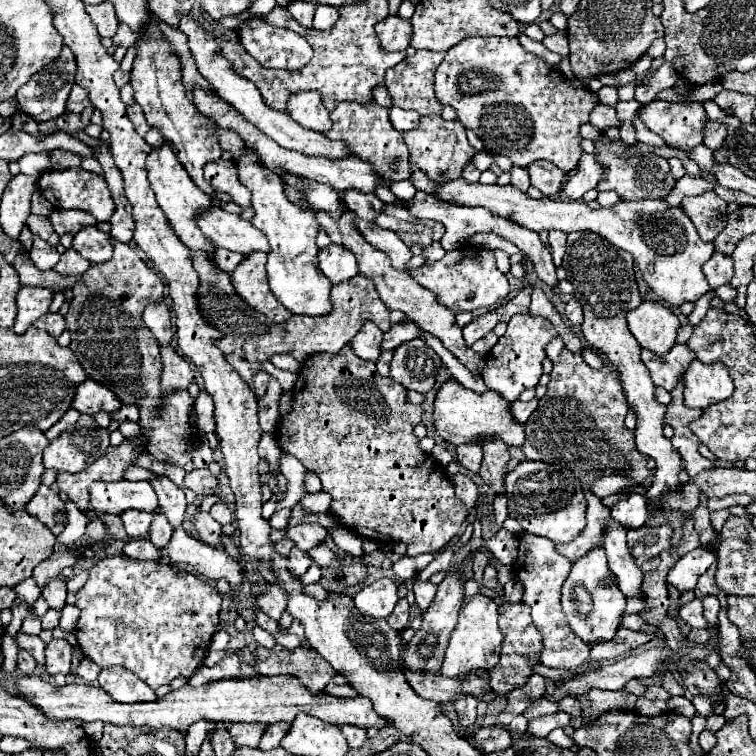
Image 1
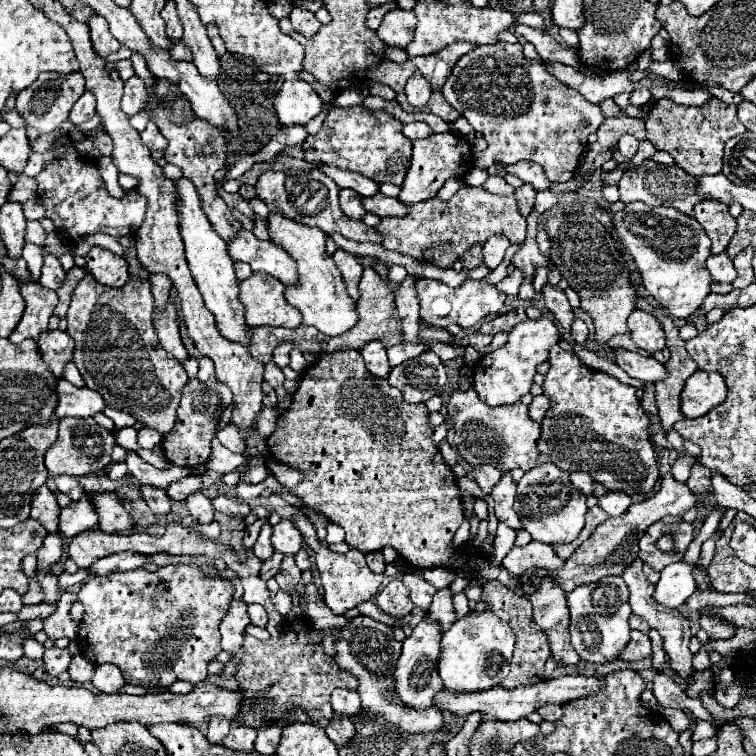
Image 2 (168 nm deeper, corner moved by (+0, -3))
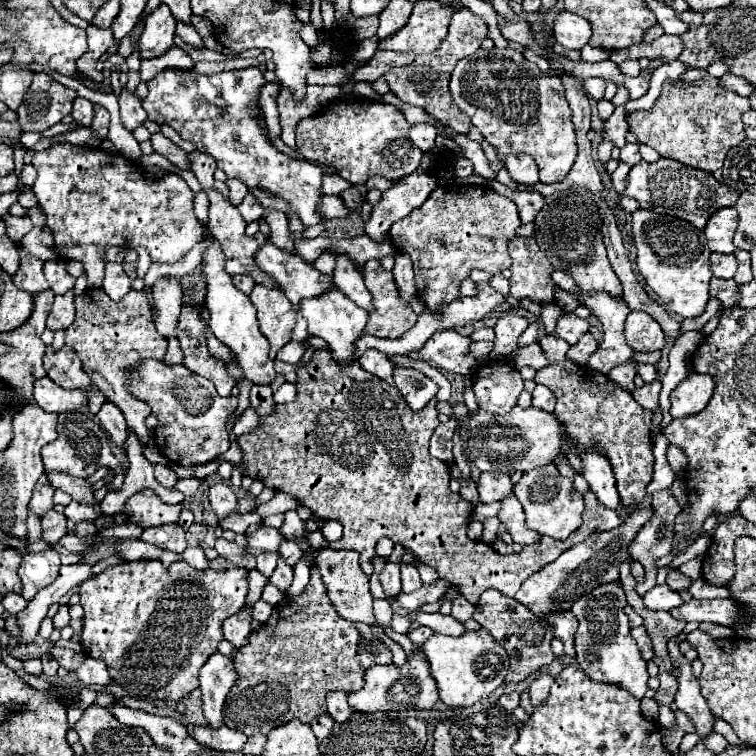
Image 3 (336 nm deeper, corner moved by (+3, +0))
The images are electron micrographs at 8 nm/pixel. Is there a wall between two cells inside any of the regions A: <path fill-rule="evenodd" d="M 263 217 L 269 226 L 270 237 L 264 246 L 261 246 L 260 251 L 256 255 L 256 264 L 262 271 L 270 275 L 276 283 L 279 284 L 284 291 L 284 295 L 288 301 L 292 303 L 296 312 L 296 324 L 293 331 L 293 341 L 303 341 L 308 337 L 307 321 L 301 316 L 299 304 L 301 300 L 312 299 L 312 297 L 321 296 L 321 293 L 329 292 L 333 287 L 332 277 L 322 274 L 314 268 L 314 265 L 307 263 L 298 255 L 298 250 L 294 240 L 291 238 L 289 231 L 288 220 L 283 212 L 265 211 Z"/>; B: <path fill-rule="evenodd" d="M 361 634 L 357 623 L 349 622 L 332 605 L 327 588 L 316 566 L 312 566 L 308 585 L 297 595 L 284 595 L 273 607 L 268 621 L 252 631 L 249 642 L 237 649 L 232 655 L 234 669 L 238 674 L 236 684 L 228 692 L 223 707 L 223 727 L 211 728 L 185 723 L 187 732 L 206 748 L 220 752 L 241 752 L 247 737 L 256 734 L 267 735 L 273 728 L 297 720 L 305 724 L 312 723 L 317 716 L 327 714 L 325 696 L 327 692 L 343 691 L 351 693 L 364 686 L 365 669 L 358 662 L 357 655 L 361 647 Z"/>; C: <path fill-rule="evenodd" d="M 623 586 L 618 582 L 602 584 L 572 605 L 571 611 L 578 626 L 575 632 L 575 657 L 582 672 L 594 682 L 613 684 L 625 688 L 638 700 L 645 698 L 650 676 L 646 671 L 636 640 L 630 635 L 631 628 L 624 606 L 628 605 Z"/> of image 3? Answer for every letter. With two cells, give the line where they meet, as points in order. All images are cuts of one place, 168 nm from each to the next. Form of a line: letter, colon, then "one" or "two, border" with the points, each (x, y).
A: two, border (268, 241), (271, 241), (283, 251), (297, 255)
B: two, border (223, 725), (225, 724), (233, 729), (237, 729), (247, 736)
C: one

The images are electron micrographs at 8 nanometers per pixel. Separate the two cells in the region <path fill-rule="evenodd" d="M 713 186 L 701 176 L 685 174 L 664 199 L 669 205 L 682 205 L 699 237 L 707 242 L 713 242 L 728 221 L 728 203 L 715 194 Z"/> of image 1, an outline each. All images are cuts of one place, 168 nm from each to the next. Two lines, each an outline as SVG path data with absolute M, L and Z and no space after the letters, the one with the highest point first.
M685 174L682 178L678 178L671 195L667 196L664 201L669 205L682 205L682 201L686 199L686 197L706 194L706 192L714 190L713 186L711 182L707 182L707 180L701 176L689 176L689 174Z
M715 191L686 197L682 201L682 208L693 222L699 237L707 242L713 242L727 225L727 205Z

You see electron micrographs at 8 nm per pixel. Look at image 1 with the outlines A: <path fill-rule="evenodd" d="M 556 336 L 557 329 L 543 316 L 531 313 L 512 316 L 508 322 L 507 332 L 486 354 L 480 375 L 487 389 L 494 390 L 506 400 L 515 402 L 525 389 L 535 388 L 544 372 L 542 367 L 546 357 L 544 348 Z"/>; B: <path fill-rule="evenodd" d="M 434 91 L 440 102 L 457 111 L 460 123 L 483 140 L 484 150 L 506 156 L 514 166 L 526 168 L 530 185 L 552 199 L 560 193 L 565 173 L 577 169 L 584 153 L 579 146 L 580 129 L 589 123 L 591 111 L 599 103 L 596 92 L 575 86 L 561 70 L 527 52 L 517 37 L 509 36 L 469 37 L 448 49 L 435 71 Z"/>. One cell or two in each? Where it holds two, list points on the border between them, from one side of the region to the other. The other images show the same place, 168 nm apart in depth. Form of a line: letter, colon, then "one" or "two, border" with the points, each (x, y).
A: one
B: two, border (525, 167), (533, 161), (545, 159), (565, 172)

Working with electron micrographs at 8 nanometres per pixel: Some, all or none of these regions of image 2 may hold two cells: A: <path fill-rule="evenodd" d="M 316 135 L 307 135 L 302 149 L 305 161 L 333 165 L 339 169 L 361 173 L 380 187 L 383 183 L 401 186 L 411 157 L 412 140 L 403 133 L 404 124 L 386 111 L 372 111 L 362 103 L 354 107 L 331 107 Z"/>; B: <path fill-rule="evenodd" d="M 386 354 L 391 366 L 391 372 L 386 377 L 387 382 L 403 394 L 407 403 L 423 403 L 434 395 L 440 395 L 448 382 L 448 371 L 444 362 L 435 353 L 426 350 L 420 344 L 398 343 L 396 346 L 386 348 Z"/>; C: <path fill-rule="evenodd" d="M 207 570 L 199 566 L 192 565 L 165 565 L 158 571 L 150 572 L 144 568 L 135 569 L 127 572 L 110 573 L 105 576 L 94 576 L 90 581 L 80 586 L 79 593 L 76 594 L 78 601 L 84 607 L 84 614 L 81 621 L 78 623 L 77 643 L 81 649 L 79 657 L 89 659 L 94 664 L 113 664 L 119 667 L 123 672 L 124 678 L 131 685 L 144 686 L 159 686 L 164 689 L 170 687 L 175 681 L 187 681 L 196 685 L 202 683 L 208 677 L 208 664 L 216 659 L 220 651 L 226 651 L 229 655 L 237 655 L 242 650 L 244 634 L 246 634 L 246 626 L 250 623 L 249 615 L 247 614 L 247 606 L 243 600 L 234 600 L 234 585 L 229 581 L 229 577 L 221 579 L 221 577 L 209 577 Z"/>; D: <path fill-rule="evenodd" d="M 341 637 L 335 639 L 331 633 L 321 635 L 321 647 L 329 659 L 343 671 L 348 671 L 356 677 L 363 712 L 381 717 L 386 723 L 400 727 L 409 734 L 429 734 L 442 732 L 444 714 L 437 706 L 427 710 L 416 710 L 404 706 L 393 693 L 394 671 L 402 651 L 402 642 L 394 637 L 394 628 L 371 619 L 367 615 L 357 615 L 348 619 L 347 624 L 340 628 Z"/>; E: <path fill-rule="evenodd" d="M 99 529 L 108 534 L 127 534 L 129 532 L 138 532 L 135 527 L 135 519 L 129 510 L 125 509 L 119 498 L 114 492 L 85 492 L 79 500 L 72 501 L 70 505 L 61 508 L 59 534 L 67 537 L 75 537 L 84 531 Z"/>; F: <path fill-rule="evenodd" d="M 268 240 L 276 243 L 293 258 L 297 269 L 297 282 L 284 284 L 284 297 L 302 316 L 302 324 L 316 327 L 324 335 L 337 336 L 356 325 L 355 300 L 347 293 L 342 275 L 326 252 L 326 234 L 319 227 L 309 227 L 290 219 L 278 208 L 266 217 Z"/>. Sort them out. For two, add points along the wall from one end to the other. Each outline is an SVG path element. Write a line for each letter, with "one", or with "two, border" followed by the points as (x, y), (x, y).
A: one
B: two, border (425, 351), (412, 358), (407, 358), (392, 367)
C: two, border (233, 599), (219, 623), (220, 647), (222, 649)
D: one
E: two, border (95, 494), (91, 497), (91, 501), (98, 514), (97, 528)
F: one

